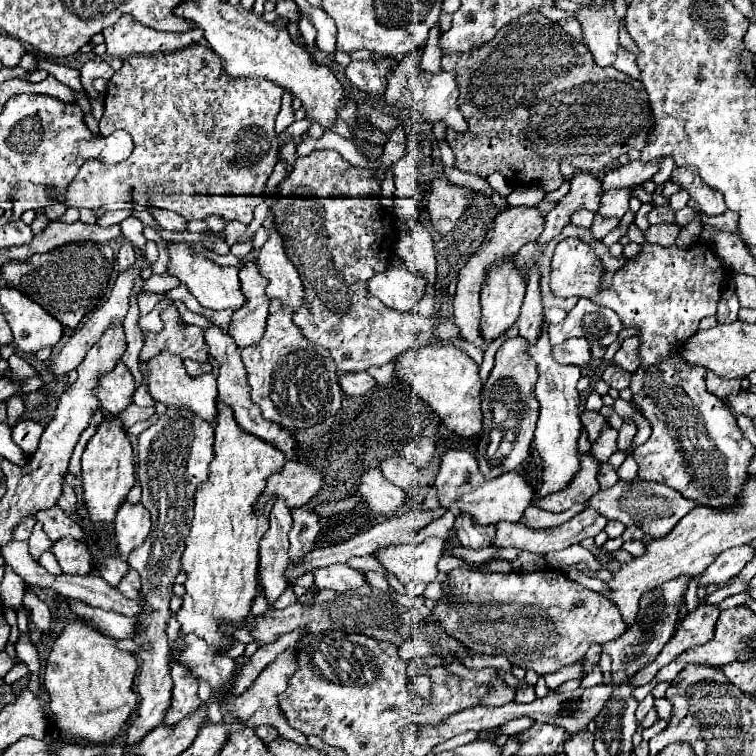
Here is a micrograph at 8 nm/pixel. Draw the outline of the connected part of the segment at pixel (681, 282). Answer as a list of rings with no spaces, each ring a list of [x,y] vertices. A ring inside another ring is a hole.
[[[575,237],[562,240],[552,257],[552,293],[558,297],[584,297],[592,299],[596,305],[604,305],[618,313],[624,327],[638,327],[642,333],[640,339],[640,357],[642,363],[638,371],[632,375],[632,395],[638,403],[642,415],[652,425],[652,435],[646,443],[636,447],[632,453],[638,463],[638,477],[648,481],[664,483],[684,495],[684,499],[696,501],[702,507],[732,507],[742,497],[742,489],[750,479],[748,465],[754,457],[754,445],[744,439],[742,431],[736,425],[736,417],[732,411],[720,401],[716,395],[706,391],[706,369],[690,367],[676,357],[674,343],[692,337],[698,331],[700,319],[708,315],[716,315],[716,305],[722,293],[722,259],[708,247],[696,245],[694,249],[678,249],[660,247],[660,245],[642,245],[642,255],[630,259],[620,271],[614,273],[610,287],[602,288],[601,276],[604,273],[600,259],[584,242]]]

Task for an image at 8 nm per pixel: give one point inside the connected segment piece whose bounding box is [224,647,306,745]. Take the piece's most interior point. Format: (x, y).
(258, 706)

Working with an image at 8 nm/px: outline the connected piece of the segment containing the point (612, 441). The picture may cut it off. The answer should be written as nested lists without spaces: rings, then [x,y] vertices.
[[[606,425],[606,427],[600,431],[600,437],[592,443],[592,451],[594,451],[594,457],[596,457],[598,461],[606,463],[606,461],[610,459],[610,455],[618,451],[618,447],[616,447],[616,433],[618,433],[618,431],[616,431],[614,427]]]

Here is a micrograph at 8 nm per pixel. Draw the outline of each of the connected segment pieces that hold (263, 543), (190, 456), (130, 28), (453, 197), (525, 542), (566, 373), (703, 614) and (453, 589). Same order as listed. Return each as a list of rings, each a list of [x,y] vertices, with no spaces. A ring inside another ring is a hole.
[[[284,499],[274,503],[270,511],[270,529],[260,539],[260,577],[264,585],[264,595],[268,609],[274,609],[272,603],[288,587],[284,569],[288,565],[288,533],[292,527],[290,509]]]
[[[168,407],[166,413],[162,413],[158,417],[158,421],[138,437],[138,483],[142,487],[142,505],[152,515],[152,529],[150,529],[148,539],[144,541],[144,545],[136,547],[128,555],[128,565],[140,573],[142,583],[144,583],[142,599],[140,599],[140,601],[144,601],[144,613],[138,617],[140,627],[144,627],[144,629],[134,639],[136,645],[140,647],[140,653],[136,657],[138,663],[140,663],[138,685],[136,685],[136,693],[138,693],[140,701],[138,701],[136,717],[126,731],[126,749],[124,751],[128,751],[134,745],[134,741],[140,741],[140,737],[146,737],[152,729],[156,729],[156,725],[162,723],[164,713],[168,711],[168,705],[170,705],[170,699],[172,699],[168,639],[166,639],[166,629],[164,627],[166,627],[168,617],[172,615],[168,603],[170,603],[174,579],[180,571],[180,557],[182,557],[182,551],[184,551],[184,543],[186,543],[186,537],[190,533],[190,523],[192,523],[192,515],[194,515],[194,491],[202,481],[208,479],[208,465],[212,463],[212,457],[214,457],[214,423],[208,423],[202,417],[192,415],[188,409]]]
[[[120,17],[114,25],[102,29],[106,41],[108,55],[148,55],[148,53],[170,53],[176,49],[184,49],[202,39],[200,29],[192,29],[186,33],[164,33],[132,21],[132,17]]]
[[[444,175],[434,177],[428,197],[428,213],[432,227],[442,235],[452,233],[464,217],[466,209],[470,207],[470,197],[474,193],[474,189],[452,185]]]
[[[584,509],[582,513],[578,513],[568,523],[562,523],[558,527],[550,527],[550,529],[532,529],[532,527],[522,525],[522,523],[498,523],[492,547],[504,547],[504,549],[514,547],[514,549],[536,553],[536,555],[546,555],[550,551],[560,551],[560,549],[566,549],[574,543],[580,543],[586,537],[596,537],[606,527],[606,523],[608,523],[608,519],[602,517],[600,513],[592,511],[592,509]]]
[[[546,327],[542,329],[540,339],[530,345],[528,349],[530,357],[538,363],[540,377],[534,387],[534,395],[540,403],[540,417],[538,417],[538,427],[534,435],[534,447],[542,457],[542,487],[539,488],[539,498],[564,491],[572,477],[580,471],[580,455],[578,455],[578,437],[582,431],[580,425],[580,395],[576,391],[576,383],[580,379],[580,369],[576,365],[556,365],[552,359],[552,345],[548,341]]]
[[[700,605],[698,609],[690,611],[688,617],[678,623],[676,637],[672,637],[668,641],[668,645],[662,649],[660,657],[654,663],[646,665],[640,673],[636,673],[636,677],[632,677],[632,685],[634,687],[646,685],[648,681],[652,681],[656,677],[658,669],[668,665],[670,661],[674,661],[682,651],[708,643],[712,639],[718,615],[720,615],[720,611],[716,605]]]
[[[458,567],[452,569],[448,575],[450,575],[450,585],[444,589],[444,595],[436,601],[432,611],[436,623],[444,627],[444,631],[450,637],[454,637],[470,651],[474,649],[474,653],[502,655],[514,667],[534,669],[538,675],[554,673],[560,667],[580,661],[590,645],[594,643],[604,645],[620,637],[627,629],[614,603],[610,603],[600,593],[590,591],[580,583],[568,579],[564,573],[552,573],[552,571],[484,573],[484,571],[470,571]],[[576,599],[584,601],[582,607],[574,607]]]

